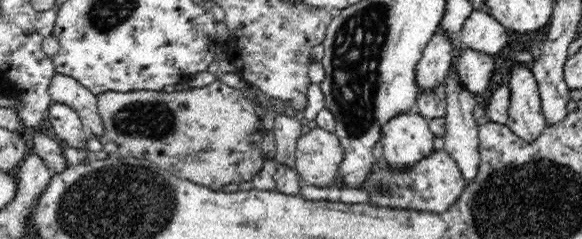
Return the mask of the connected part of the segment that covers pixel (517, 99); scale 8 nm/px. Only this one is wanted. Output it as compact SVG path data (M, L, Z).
M515 65L510 71L508 88L512 101L507 109L507 127L520 139L533 142L546 131L539 86L530 69Z

